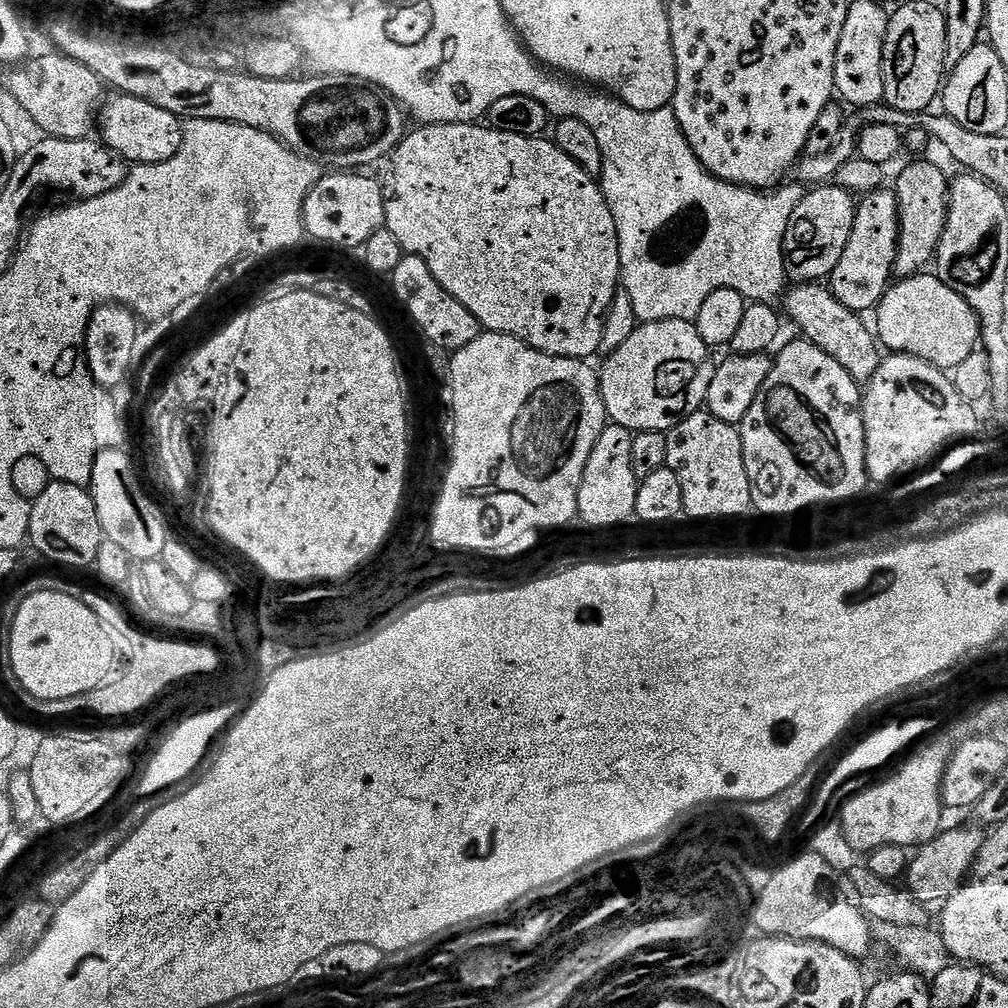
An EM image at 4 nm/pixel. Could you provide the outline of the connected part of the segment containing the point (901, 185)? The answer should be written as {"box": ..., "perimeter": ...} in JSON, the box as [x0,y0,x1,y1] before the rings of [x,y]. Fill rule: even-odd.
{"box":[894,160,950,277],"perimeter":[[[916,160],[908,164],[900,172],[900,177],[894,183],[894,191],[900,206],[900,245],[896,251],[897,277],[910,277],[917,273],[923,273],[936,259],[936,251],[940,245],[940,239],[944,233],[944,227],[948,221],[948,194],[950,191],[949,177],[944,177],[944,172],[936,164],[928,160]]]}

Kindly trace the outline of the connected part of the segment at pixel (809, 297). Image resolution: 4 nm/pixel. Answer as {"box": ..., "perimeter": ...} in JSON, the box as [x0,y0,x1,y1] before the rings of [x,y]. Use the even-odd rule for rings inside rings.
{"box":[786,282,882,382],"perimeter":[[[800,282],[786,292],[788,316],[801,328],[803,339],[817,344],[830,354],[858,382],[867,382],[878,370],[882,359],[882,348],[873,329],[863,324],[861,317],[852,312],[823,283]],[[824,287],[824,288],[823,288]]]}

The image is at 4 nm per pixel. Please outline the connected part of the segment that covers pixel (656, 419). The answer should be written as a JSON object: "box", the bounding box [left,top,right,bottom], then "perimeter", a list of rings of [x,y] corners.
{"box":[599,320,716,434],"perimeter":[[[649,320],[641,323],[618,350],[606,357],[603,361],[604,369],[599,369],[600,397],[607,419],[633,434],[666,434],[671,428],[678,426],[678,422],[705,407],[710,382],[716,373],[716,364],[711,355],[713,353],[708,344],[702,342],[702,334],[698,334],[696,325],[691,320]]]}

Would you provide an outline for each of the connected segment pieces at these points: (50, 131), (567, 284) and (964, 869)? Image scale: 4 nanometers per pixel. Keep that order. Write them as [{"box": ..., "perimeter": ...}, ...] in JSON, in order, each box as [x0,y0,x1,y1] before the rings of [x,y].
[{"box":[8,54,106,140],"perimeter":[[[63,54],[55,55],[29,59],[23,66],[13,67],[16,69],[8,76],[8,88],[13,98],[24,107],[25,114],[44,131],[41,133],[45,137],[63,140],[91,137],[98,124],[106,85],[94,70],[82,66],[82,62]]]},{"box":[384,122,620,360],"perimeter":[[[480,122],[471,124],[425,124],[417,127],[415,130],[409,131],[396,147],[394,155],[391,157],[392,173],[386,179],[386,187],[384,189],[384,222],[390,230],[390,234],[394,234],[394,238],[398,238],[398,242],[404,247],[405,253],[410,256],[421,256],[426,262],[426,266],[430,266],[430,274],[434,274],[434,278],[450,293],[458,302],[462,302],[462,306],[466,306],[466,310],[470,310],[470,314],[474,314],[474,318],[478,318],[481,329],[490,332],[501,332],[507,336],[518,338],[524,344],[528,344],[531,348],[536,348],[539,352],[545,352],[551,356],[565,356],[571,360],[584,360],[585,358],[595,357],[599,350],[599,343],[602,342],[603,328],[605,316],[608,313],[612,302],[618,293],[618,285],[620,279],[620,247],[618,246],[618,230],[614,222],[614,214],[610,214],[610,206],[606,202],[603,190],[600,189],[597,177],[591,176],[586,170],[582,170],[582,166],[578,166],[578,162],[574,162],[574,158],[570,158],[570,154],[566,154],[551,139],[541,138],[539,136],[523,136],[522,134],[510,134],[503,132],[497,128],[490,128]]]},{"box":[906,827,986,906],"perimeter":[[[971,827],[952,828],[949,832],[948,829],[941,831],[936,839],[923,845],[917,851],[914,866],[910,866],[906,877],[906,888],[921,904],[933,906],[932,904],[939,905],[949,900],[969,879],[977,857],[980,855],[980,849],[984,847],[986,841],[983,835],[980,837],[979,827]]]}]

